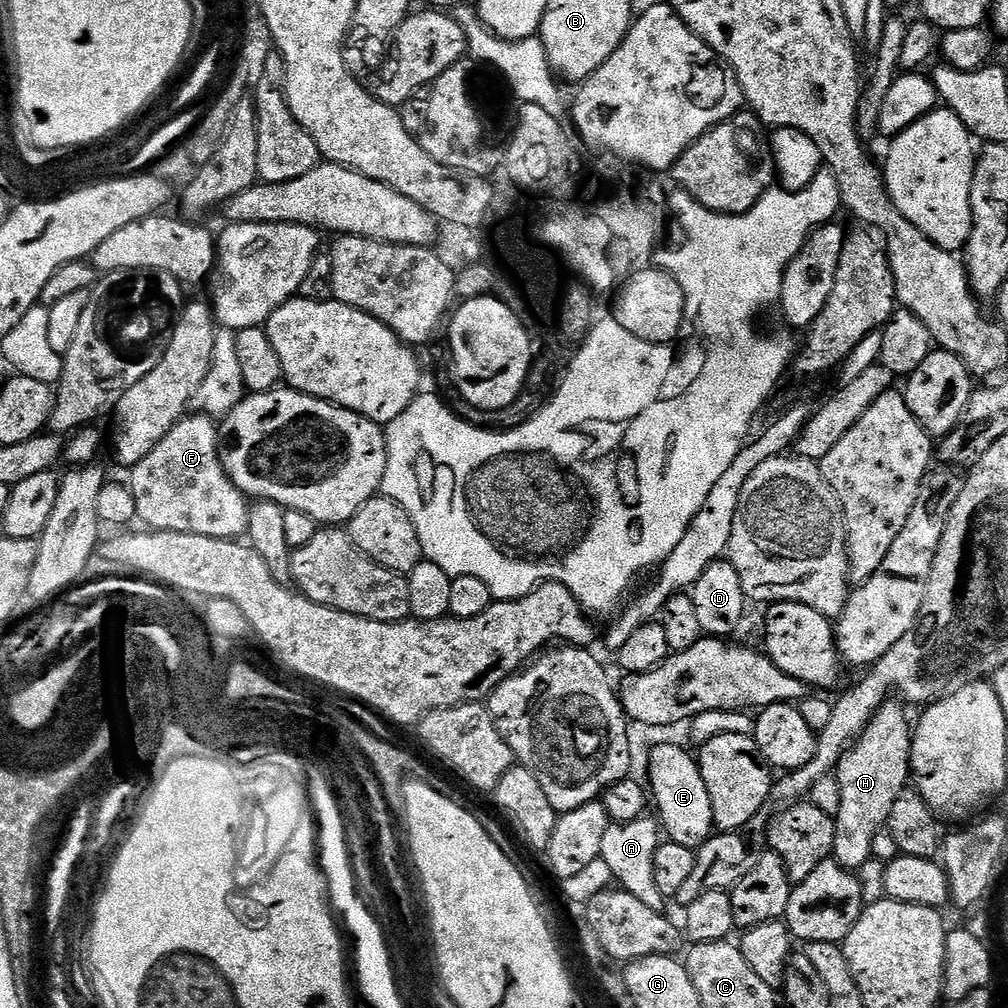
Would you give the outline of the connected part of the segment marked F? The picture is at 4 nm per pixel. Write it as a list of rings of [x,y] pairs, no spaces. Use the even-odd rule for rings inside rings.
[[[185,415],[170,434],[130,470],[136,520],[158,532],[202,534],[236,540],[248,530],[249,497],[239,492],[220,461],[220,433],[211,416]]]

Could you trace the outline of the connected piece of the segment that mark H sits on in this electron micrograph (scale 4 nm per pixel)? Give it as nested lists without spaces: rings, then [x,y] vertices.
[[[899,699],[885,700],[835,770],[838,786],[842,786],[842,803],[834,818],[836,829],[831,859],[843,868],[857,870],[872,859],[874,838],[885,831],[894,802],[909,787],[914,728],[911,723],[908,725],[907,710]]]

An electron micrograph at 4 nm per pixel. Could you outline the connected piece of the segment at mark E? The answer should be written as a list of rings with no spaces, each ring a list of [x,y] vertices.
[[[676,744],[658,745],[648,756],[646,784],[654,808],[660,811],[659,823],[671,843],[695,850],[713,835],[710,790],[706,790],[706,782],[702,782],[700,765],[693,753],[691,756],[686,749],[679,748]]]

